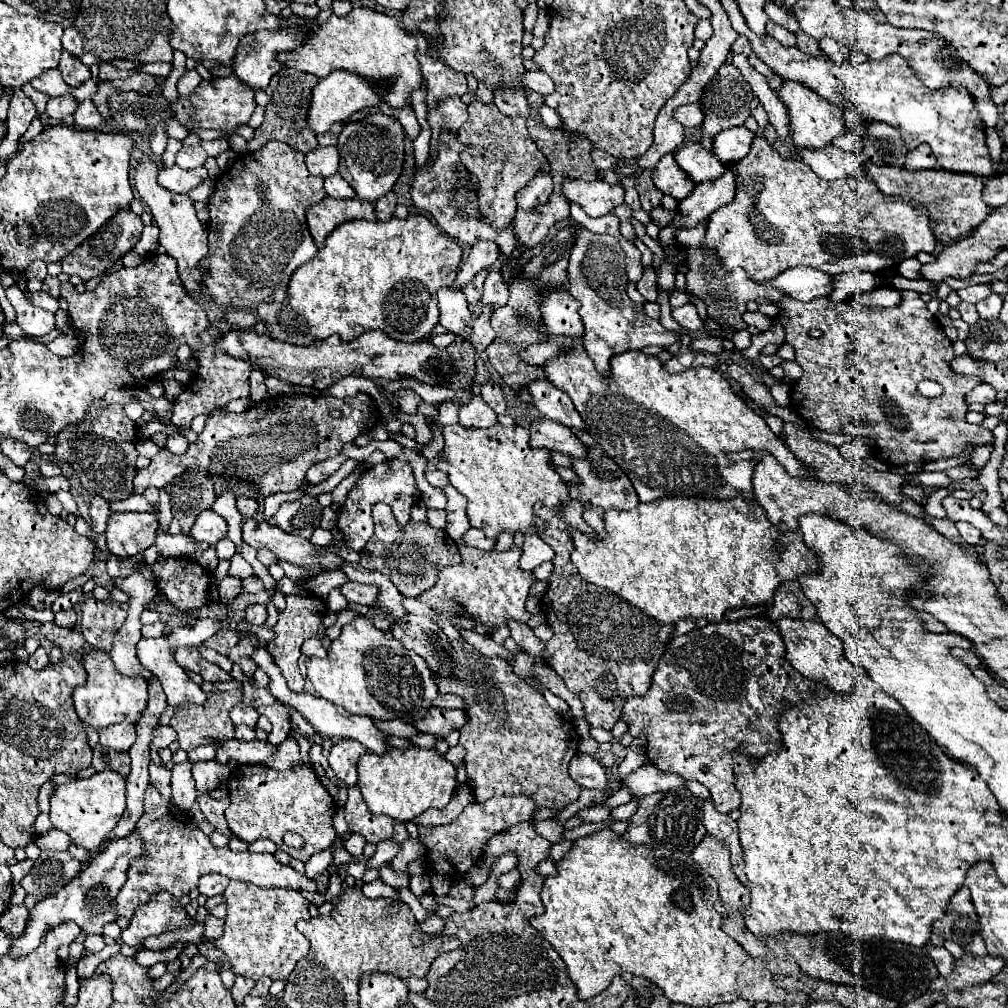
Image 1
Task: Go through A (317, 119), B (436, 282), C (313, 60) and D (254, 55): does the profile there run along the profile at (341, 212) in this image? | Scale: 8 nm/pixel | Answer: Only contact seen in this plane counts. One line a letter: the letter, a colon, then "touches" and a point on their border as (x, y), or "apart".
A: apart
B: touches (343, 223)
C: apart
D: apart

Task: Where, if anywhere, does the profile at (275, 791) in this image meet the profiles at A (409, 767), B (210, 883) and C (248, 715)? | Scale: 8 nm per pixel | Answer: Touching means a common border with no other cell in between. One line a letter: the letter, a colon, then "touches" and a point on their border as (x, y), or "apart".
A: apart
B: apart
C: apart

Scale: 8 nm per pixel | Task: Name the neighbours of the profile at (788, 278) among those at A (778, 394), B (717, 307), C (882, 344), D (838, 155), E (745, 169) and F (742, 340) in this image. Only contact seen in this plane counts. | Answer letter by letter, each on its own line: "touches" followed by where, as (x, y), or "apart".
A: apart
B: touches (775, 288)
C: touches (806, 301)
D: apart
E: touches (796, 266)
F: apart

